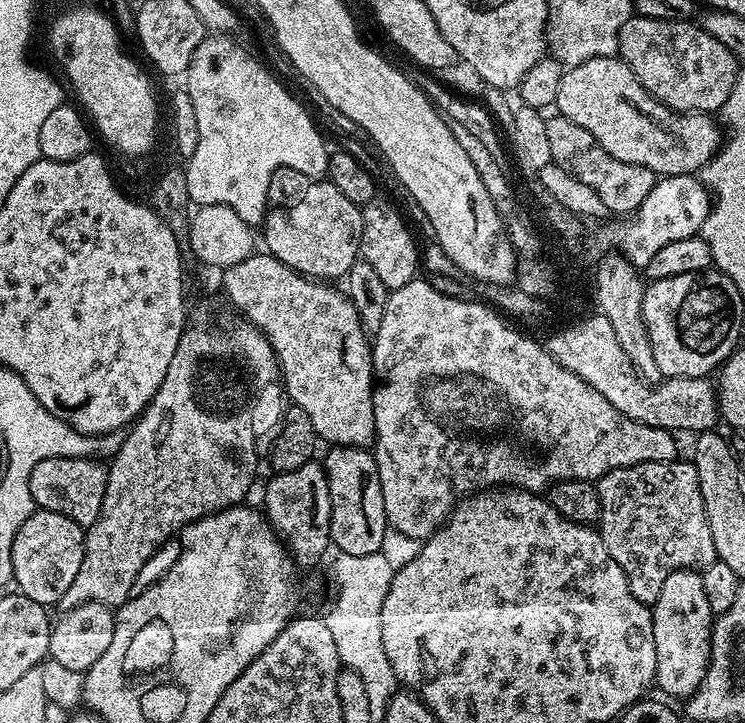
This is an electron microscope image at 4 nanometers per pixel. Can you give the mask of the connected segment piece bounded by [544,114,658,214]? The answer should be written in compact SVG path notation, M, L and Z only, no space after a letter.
M549 115L545 119L544 128L547 141L550 142L551 163L568 171L583 185L590 186L591 190L602 198L609 213L635 214L639 210L657 182L655 172L644 166L634 166L630 162L618 162L618 158L610 158L610 154L606 154L606 150L596 144L594 134L590 134L590 130L577 126L565 116Z

